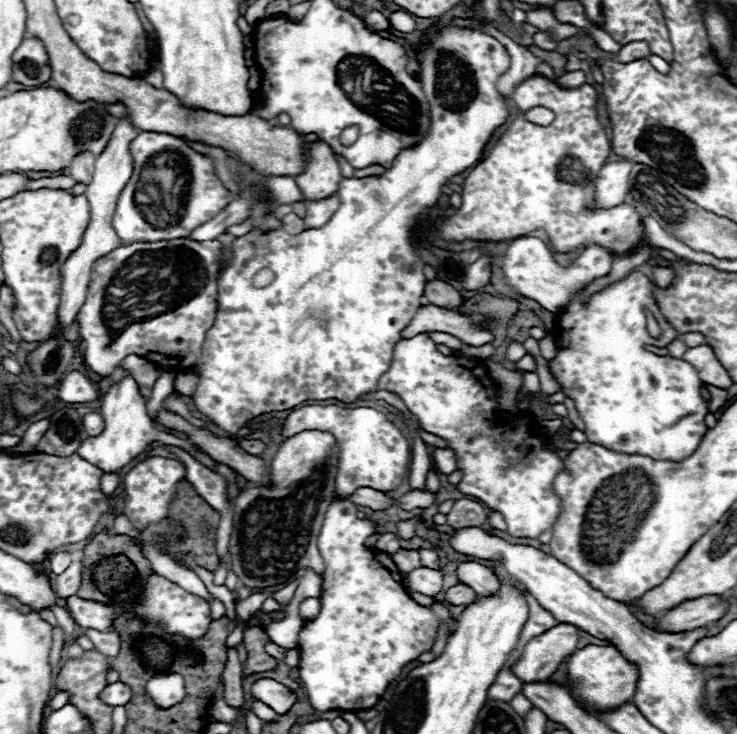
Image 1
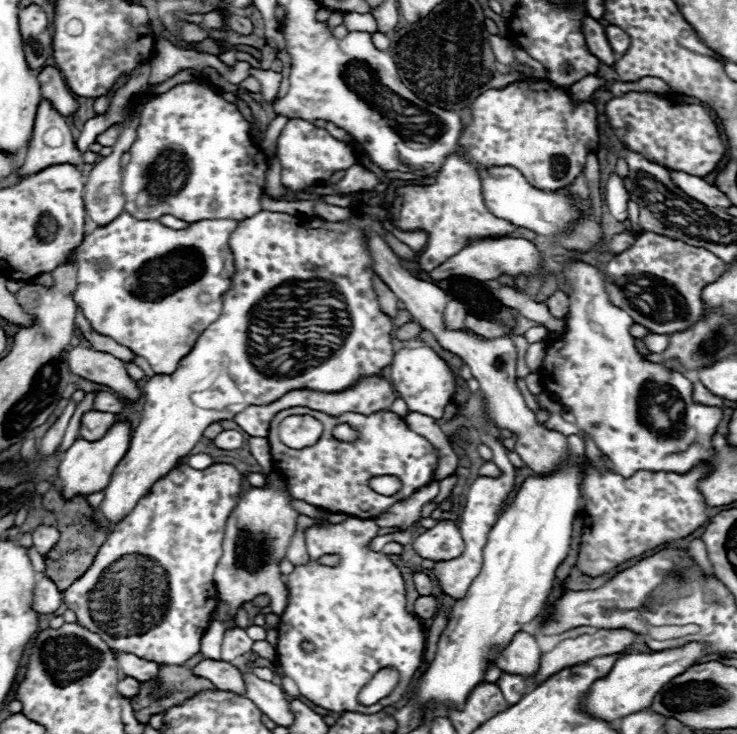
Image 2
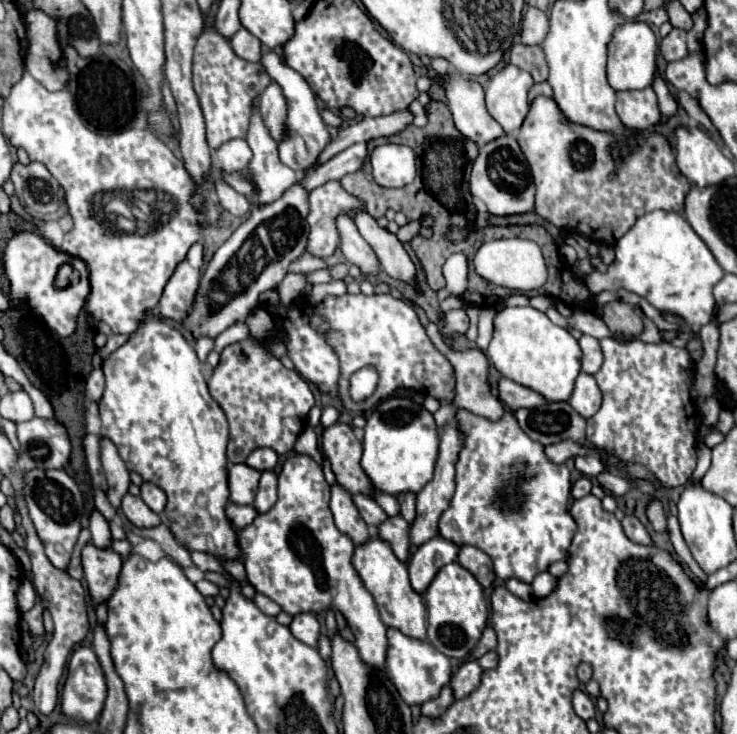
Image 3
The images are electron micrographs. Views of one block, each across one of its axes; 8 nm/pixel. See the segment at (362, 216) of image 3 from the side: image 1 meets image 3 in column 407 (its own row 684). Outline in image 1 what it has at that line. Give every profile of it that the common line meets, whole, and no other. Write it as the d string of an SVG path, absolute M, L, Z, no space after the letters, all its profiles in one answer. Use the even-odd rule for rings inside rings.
M272 678L256 680L252 684L252 696L270 706L276 714L286 714L290 706L296 702L296 694Z

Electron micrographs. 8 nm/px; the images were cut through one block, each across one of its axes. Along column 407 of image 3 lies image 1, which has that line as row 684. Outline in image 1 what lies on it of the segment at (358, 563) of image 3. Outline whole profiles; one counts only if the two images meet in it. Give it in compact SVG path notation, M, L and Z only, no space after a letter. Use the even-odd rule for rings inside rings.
M586 646L566 660L566 672L568 672L568 684L570 684L570 696L574 702L586 710L592 716L600 716L612 710L618 710L622 704L630 702L636 690L638 670L634 664L622 658L622 654L616 650L616 646Z

